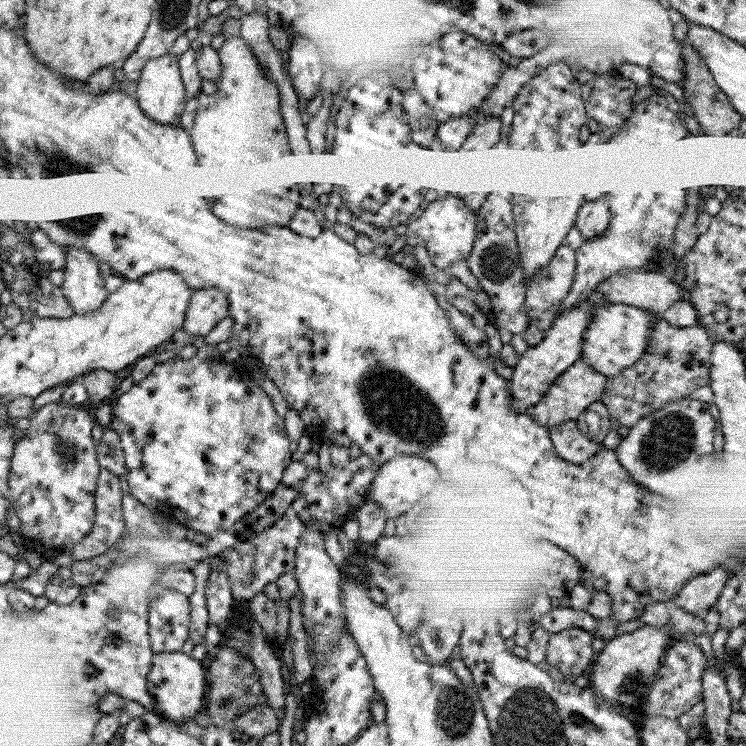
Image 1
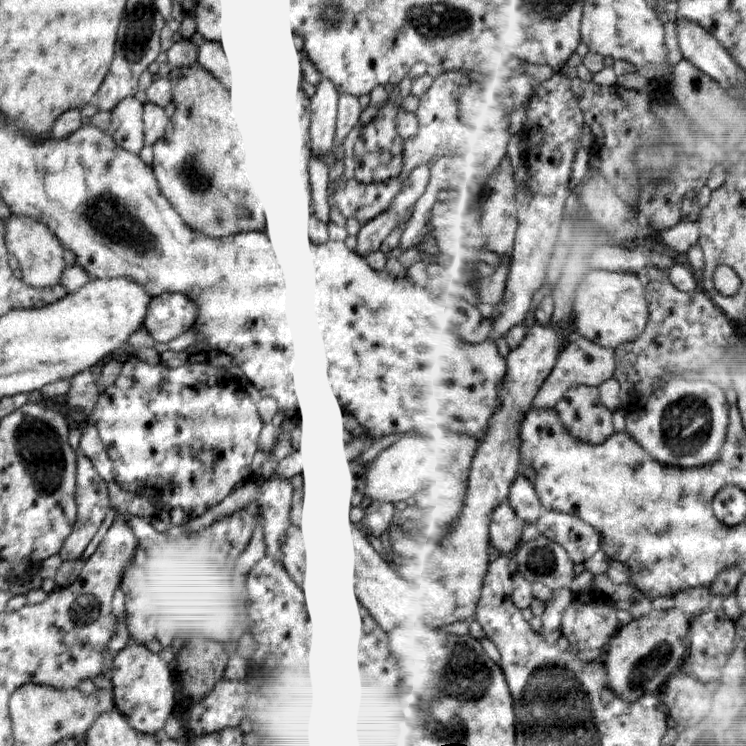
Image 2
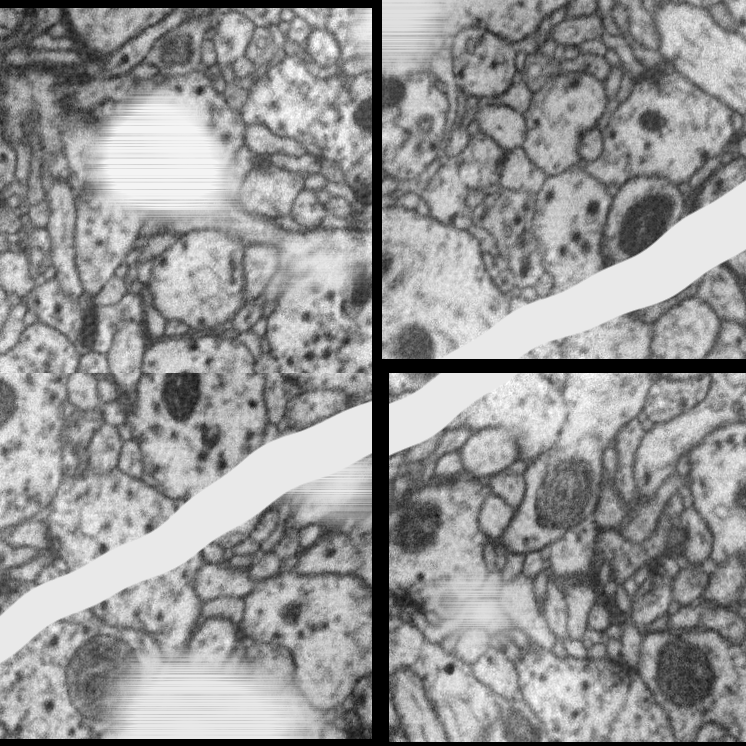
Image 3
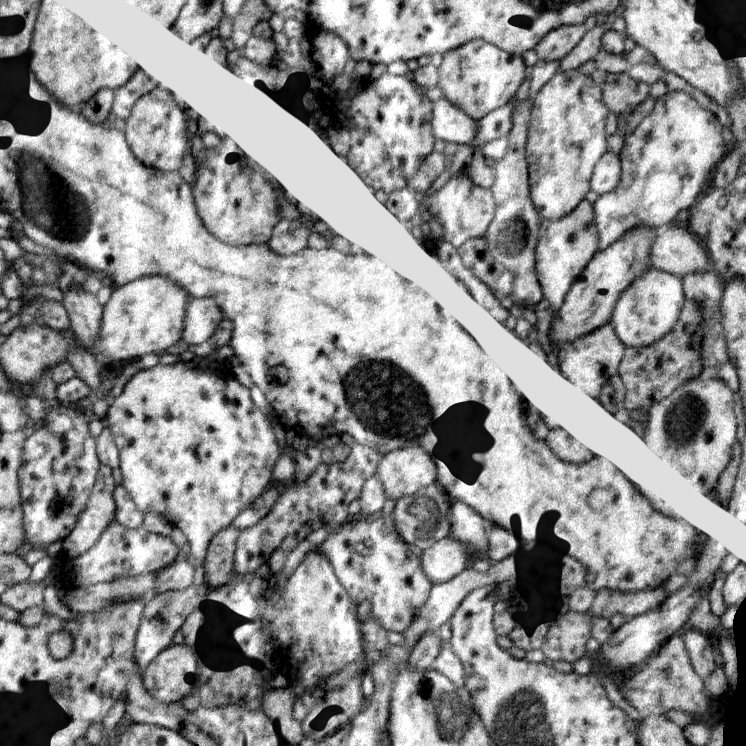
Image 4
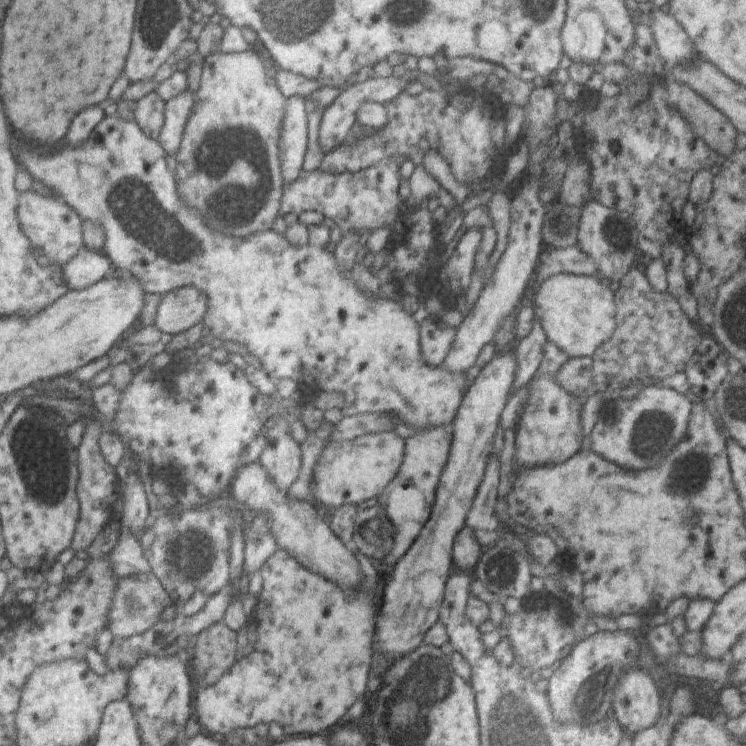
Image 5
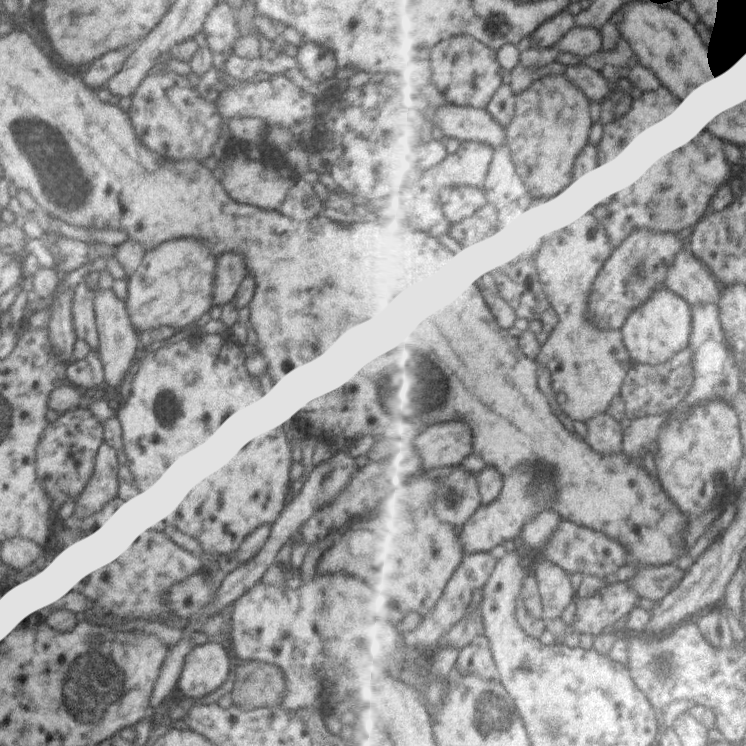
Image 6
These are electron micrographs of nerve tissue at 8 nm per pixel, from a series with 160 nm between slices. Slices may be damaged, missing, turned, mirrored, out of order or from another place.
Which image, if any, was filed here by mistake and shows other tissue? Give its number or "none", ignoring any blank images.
none

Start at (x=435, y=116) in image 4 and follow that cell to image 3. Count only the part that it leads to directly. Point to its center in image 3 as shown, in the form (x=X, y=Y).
(x=506, y=127)

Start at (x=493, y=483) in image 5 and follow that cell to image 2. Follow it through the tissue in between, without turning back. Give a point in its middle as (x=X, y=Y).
(x=524, y=499)

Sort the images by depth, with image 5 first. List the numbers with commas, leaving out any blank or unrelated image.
5, 2, 1, 4, 6, 3

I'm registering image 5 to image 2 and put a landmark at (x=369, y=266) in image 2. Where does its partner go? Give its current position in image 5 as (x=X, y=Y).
(x=358, y=260)

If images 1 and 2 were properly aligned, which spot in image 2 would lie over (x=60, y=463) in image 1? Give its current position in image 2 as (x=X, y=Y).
(x=47, y=459)

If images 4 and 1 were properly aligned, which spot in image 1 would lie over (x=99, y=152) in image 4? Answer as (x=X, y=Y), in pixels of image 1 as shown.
(x=112, y=114)

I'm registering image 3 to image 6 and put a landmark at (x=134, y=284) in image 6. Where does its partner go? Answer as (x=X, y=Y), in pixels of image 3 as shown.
(x=136, y=284)

